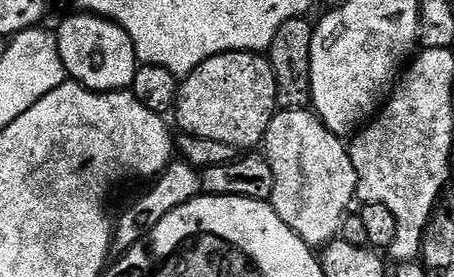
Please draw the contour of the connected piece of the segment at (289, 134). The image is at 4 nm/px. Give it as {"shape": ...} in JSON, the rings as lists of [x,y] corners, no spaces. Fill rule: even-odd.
{"shape":[[[304,108],[280,109],[267,129],[266,146],[265,157],[273,168],[273,192],[269,205],[275,209],[277,216],[281,216],[281,220],[289,224],[292,232],[312,248],[322,248],[327,243],[336,241],[340,237],[343,220],[352,209],[351,201],[356,201],[355,189],[359,183],[348,143],[340,135],[329,132],[318,114]]]}

